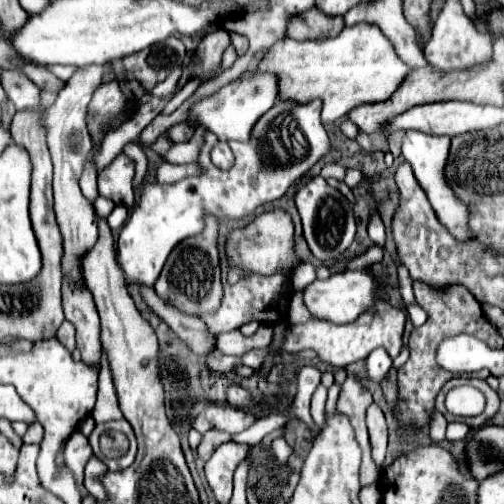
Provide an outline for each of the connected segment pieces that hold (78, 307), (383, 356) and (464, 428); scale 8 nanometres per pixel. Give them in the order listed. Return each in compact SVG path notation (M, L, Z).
M63 281L63 311L65 319L77 329L77 349L85 365L101 369L101 341L99 341L99 315L93 307L91 293Z
M383 347L373 349L371 355L367 357L367 379L379 383L389 369L391 369L391 357L387 355L387 351Z
M449 423L449 427L447 427L447 439L449 441L465 439L469 433L471 433L471 427L465 423Z

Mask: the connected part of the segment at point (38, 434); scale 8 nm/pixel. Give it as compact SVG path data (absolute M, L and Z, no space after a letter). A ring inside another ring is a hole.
M39 423L29 425L27 433L23 435L23 443L35 443L35 445L39 445L41 439L43 439L43 427Z

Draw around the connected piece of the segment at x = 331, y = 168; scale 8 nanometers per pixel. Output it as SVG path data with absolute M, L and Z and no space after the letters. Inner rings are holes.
M325 163L325 165L321 167L321 173L319 173L319 175L325 177L325 179L329 179L329 177L343 179L343 177L345 177L345 169L343 169L339 163Z

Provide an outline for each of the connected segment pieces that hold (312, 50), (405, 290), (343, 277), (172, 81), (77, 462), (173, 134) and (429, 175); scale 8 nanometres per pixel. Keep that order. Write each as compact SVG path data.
M359 23L345 27L337 37L329 37L325 41L295 41L289 37L277 41L265 51L255 71L273 73L277 77L281 101L295 101L303 105L313 99L321 99L321 121L323 125L329 125L357 105L389 99L395 87L401 85L401 79L409 73L409 67L401 63L393 45L379 27Z
M397 267L397 275L399 275L399 291L401 291L401 297L405 301L405 305L411 305L415 303L413 299L413 291L411 291L411 285L413 285L413 279L409 275L409 271L405 271L405 267Z
M345 271L345 273L335 273L325 281L315 279L313 283L309 283L303 289L303 303L313 319L331 323L351 323L353 319L359 317L359 313L363 313L369 305L373 305L375 295L381 297L381 287L375 275L365 271Z
M178 65L175 67L169 74L169 77L167 77L163 83L159 83L159 85L151 91L151 95L155 95L155 97L167 97L167 95L171 95L171 93L175 91L179 79L181 79L182 72L183 66Z
M75 431L69 439L67 439L67 447L65 447L65 463L67 467L71 469L73 477L75 477L75 483L79 487L79 493L81 493L81 499L85 499L89 493L83 485L83 469L89 461L89 457L93 455L91 451L91 445L89 445L89 439L81 433L81 431Z
M181 123L181 125L174 125L168 130L168 135L173 142L175 143L183 143L183 141L187 141L190 139L195 132L195 129L187 123Z
M407 131L405 139L403 139L403 157L405 161L411 163L413 173L419 181L419 185L423 187L439 223L461 243L471 241L471 229L469 229L469 207L467 203L463 203L453 189L449 187L447 179L445 179L445 165L447 165L447 157L449 157L449 147L451 147L451 137L441 135L441 137L433 137L433 135L425 135L419 131Z

